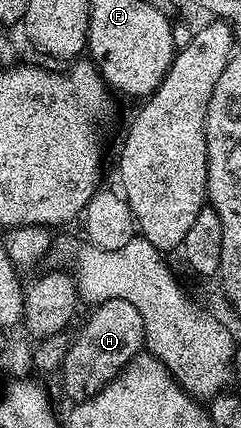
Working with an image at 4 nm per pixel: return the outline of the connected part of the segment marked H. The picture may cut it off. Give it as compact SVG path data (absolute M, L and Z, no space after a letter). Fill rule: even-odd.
M106 299L103 303L94 304L92 311L95 312L88 317L87 324L79 331L79 336L74 336L61 366L63 391L71 398L71 401L93 398L101 389L105 389L105 385L109 385L109 381L117 378L140 355L145 347L141 313L137 313L136 307L129 305L129 301L124 299Z

